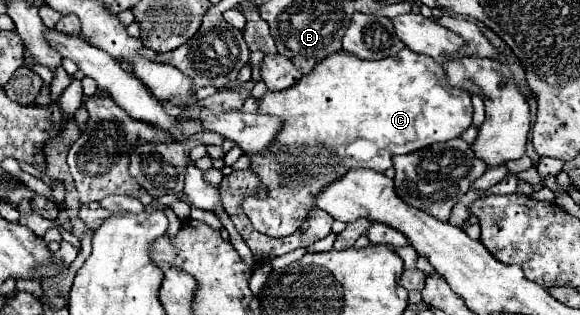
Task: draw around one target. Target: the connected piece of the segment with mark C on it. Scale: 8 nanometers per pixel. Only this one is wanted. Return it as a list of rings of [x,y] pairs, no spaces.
[[[401,49],[397,57],[385,57],[379,61],[363,61],[347,51],[331,53],[289,89],[281,93],[267,91],[261,99],[257,99],[257,111],[279,117],[281,131],[273,139],[273,145],[261,153],[247,155],[251,161],[249,171],[261,177],[267,197],[247,197],[243,201],[243,211],[253,227],[269,237],[293,235],[317,207],[315,197],[347,171],[365,167],[385,173],[393,165],[393,155],[417,151],[421,147],[459,137],[471,125],[473,117],[471,97],[463,89],[447,85],[441,65],[437,65],[431,57],[413,53],[411,49]]]

